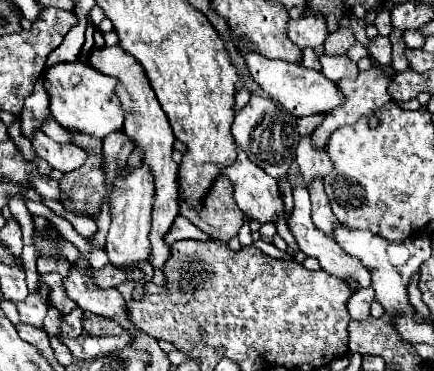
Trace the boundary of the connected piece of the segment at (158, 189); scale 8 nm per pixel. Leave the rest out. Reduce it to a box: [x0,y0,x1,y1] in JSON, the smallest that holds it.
[87,45,179,269]

